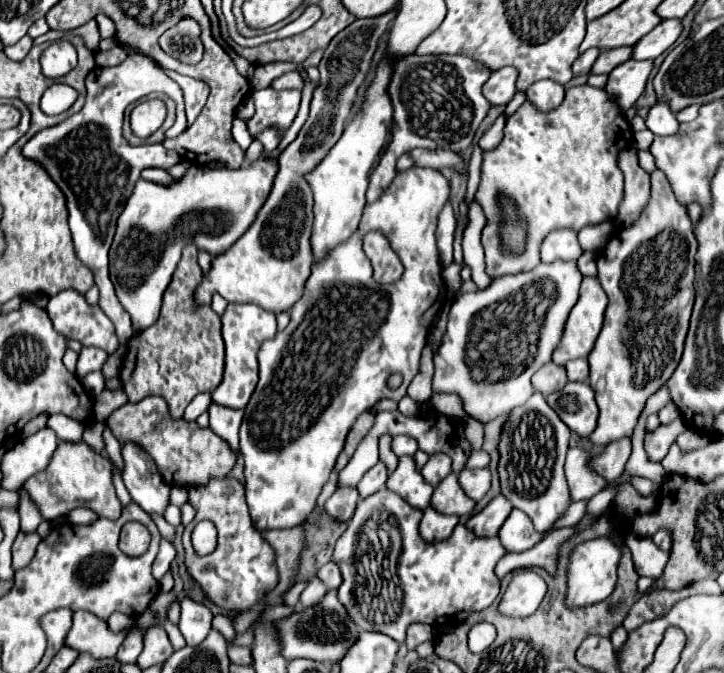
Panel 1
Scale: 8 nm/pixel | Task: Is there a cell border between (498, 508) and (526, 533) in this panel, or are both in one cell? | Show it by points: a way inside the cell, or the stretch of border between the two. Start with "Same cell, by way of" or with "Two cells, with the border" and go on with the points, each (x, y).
Two cells, with the border (498, 537), (500, 528), (508, 519), (508, 516), (510, 515), (510, 512), (513, 510), (513, 508)

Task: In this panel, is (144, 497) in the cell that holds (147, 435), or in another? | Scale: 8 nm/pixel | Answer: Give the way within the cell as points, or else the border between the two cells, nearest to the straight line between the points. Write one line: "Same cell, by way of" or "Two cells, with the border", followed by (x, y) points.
Two cells, with the border (121, 443), (133, 442), (141, 446), (156, 462), (162, 478), (171, 485)

